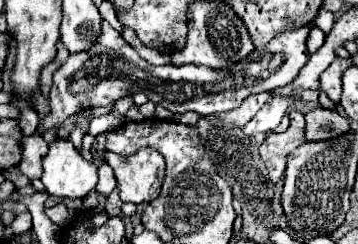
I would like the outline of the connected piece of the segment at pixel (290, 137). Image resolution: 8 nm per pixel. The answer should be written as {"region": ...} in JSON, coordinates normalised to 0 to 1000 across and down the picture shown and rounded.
{"region":[[[810,459],[810,525],[788,549],[749,549],[726,590],[726,656],[743,672],[754,746],[771,754],[788,738],[799,693],[799,639],[838,590],[849,590],[849,467]]]}

